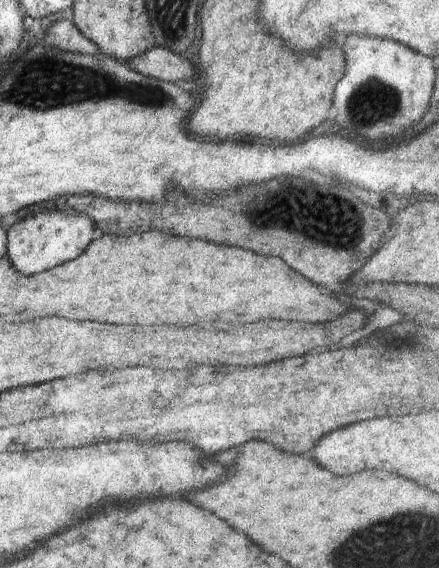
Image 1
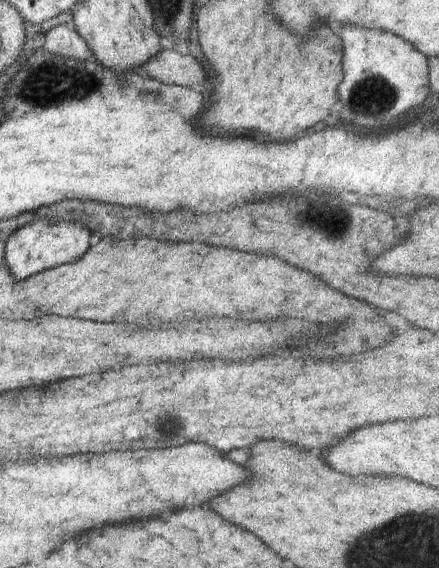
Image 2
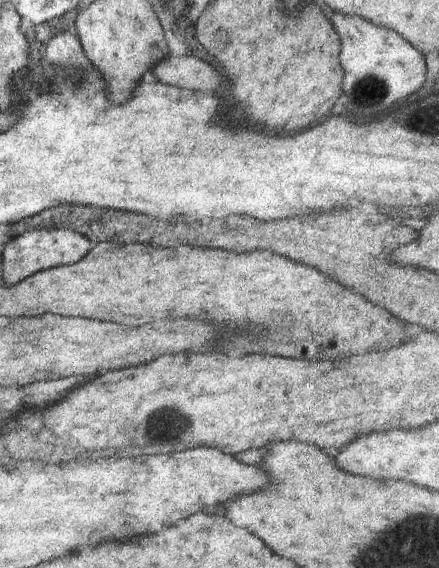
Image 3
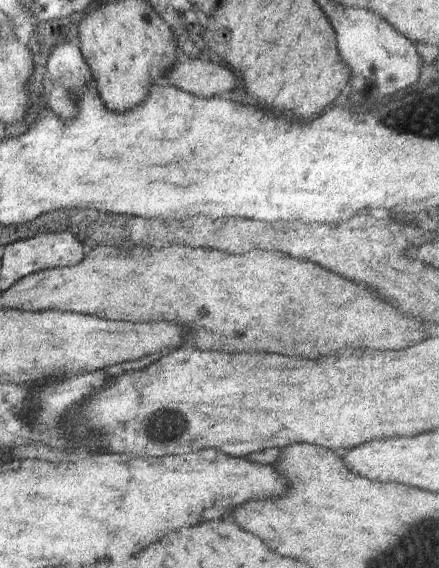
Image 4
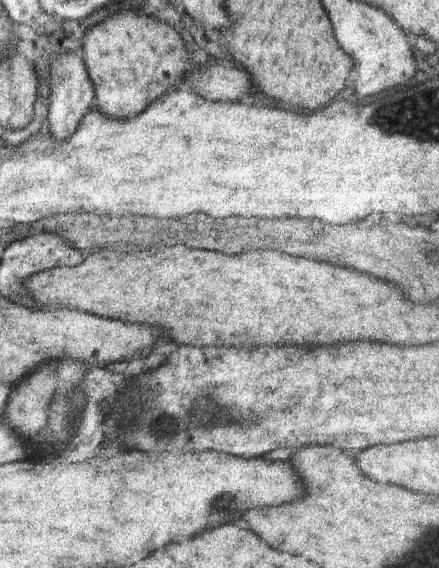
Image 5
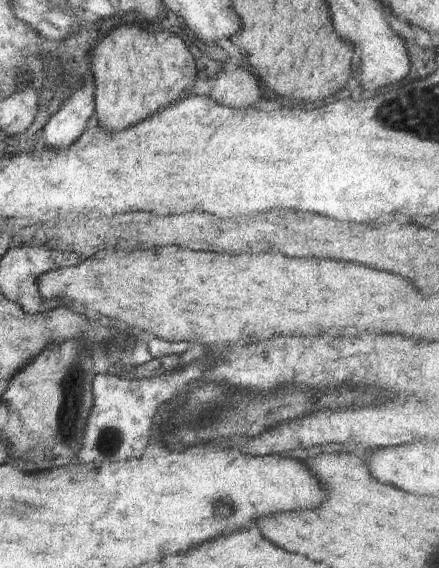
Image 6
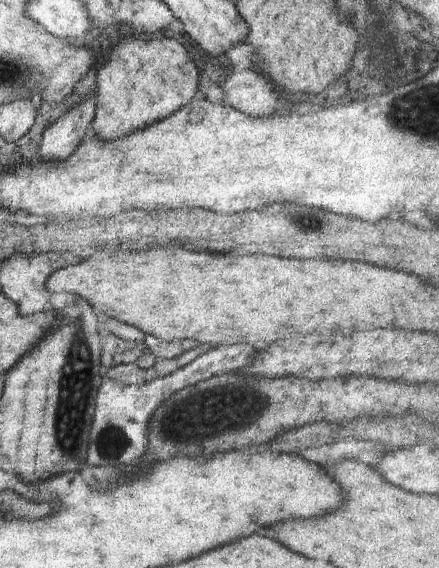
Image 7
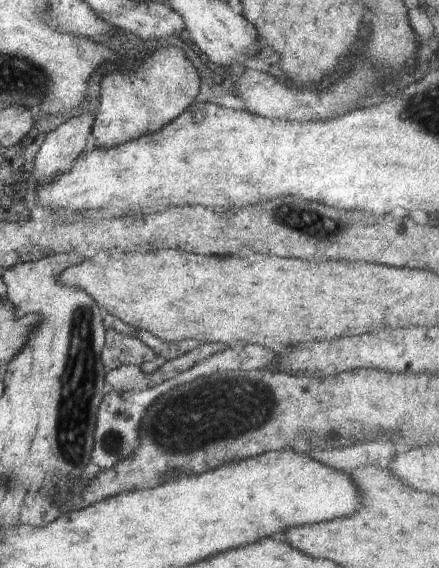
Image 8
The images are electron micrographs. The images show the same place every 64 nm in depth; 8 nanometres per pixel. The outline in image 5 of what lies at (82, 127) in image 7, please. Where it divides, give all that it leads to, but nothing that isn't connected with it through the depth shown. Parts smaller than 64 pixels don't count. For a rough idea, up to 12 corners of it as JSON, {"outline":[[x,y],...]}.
{"outline":[[82,55],[52,66],[46,128],[68,140],[92,109],[95,87]]}

